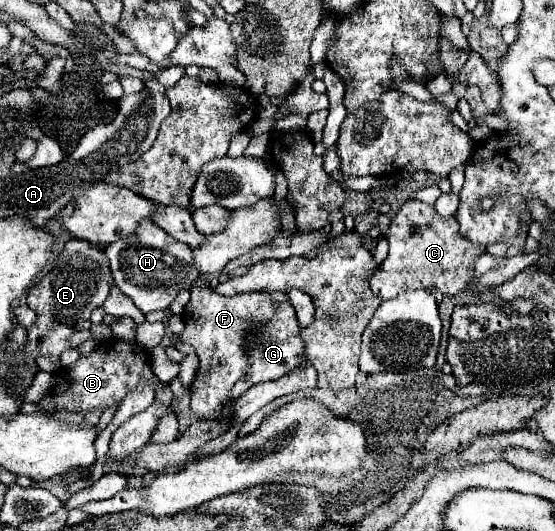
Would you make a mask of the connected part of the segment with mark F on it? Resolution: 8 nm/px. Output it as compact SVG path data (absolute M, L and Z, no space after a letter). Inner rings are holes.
M211 287L191 289L191 299L183 311L185 329L178 338L179 341L195 347L195 353L201 361L197 369L197 377L189 387L191 411L197 419L209 419L215 413L215 409L227 403L229 389L247 371L243 335L253 323L269 319L273 315L273 309L275 309L275 303L269 299L267 293L241 293L233 297L223 297L215 293Z

